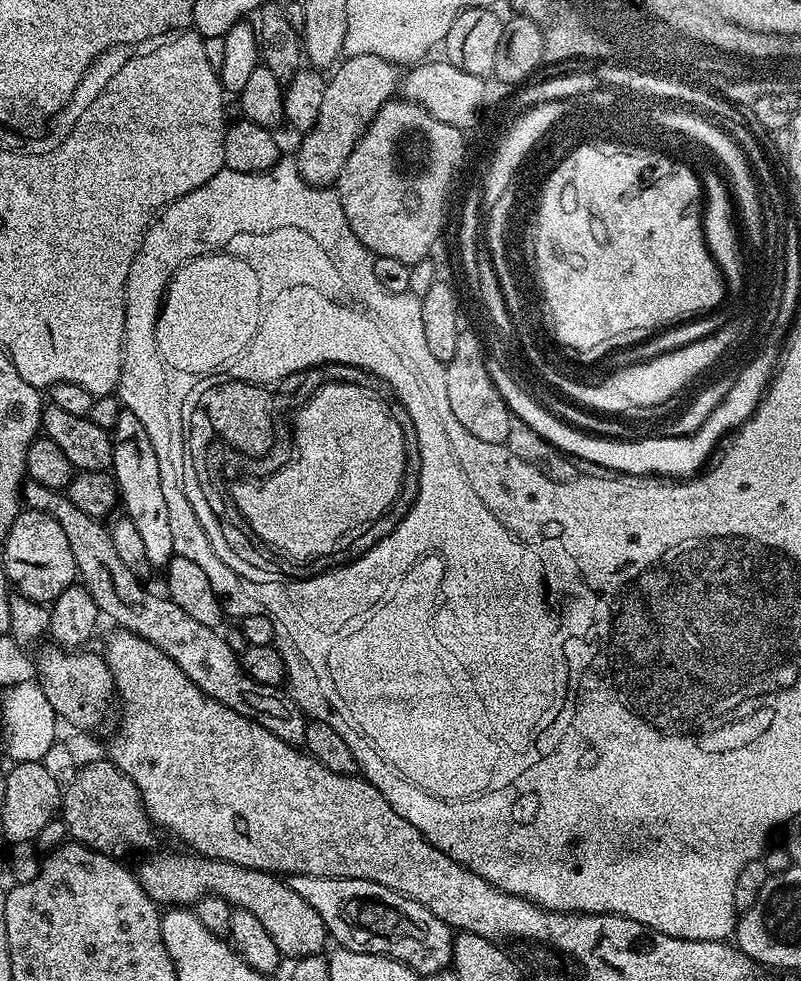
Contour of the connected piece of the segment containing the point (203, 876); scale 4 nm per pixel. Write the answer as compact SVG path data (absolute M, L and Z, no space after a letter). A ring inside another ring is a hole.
M153 851L148 854L153 856L146 857L138 867L142 890L146 890L157 906L192 906L204 896L217 896L231 904L233 909L250 910L250 914L262 922L266 934L274 938L274 946L278 946L281 957L303 958L325 951L324 943L329 943L330 937L322 918L318 918L318 910L294 894L291 886L279 875L183 851Z

